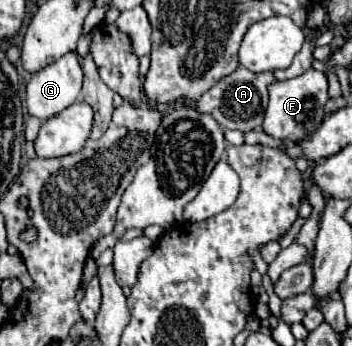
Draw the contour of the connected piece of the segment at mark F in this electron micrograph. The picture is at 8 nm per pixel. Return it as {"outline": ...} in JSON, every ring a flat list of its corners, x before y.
{"outline":[[309,68,295,78,269,84,269,106,265,110,263,130,269,136,285,142,297,142,303,136,311,134,323,122,323,106,329,100,327,86,329,84,325,72,319,72,315,68]]}

